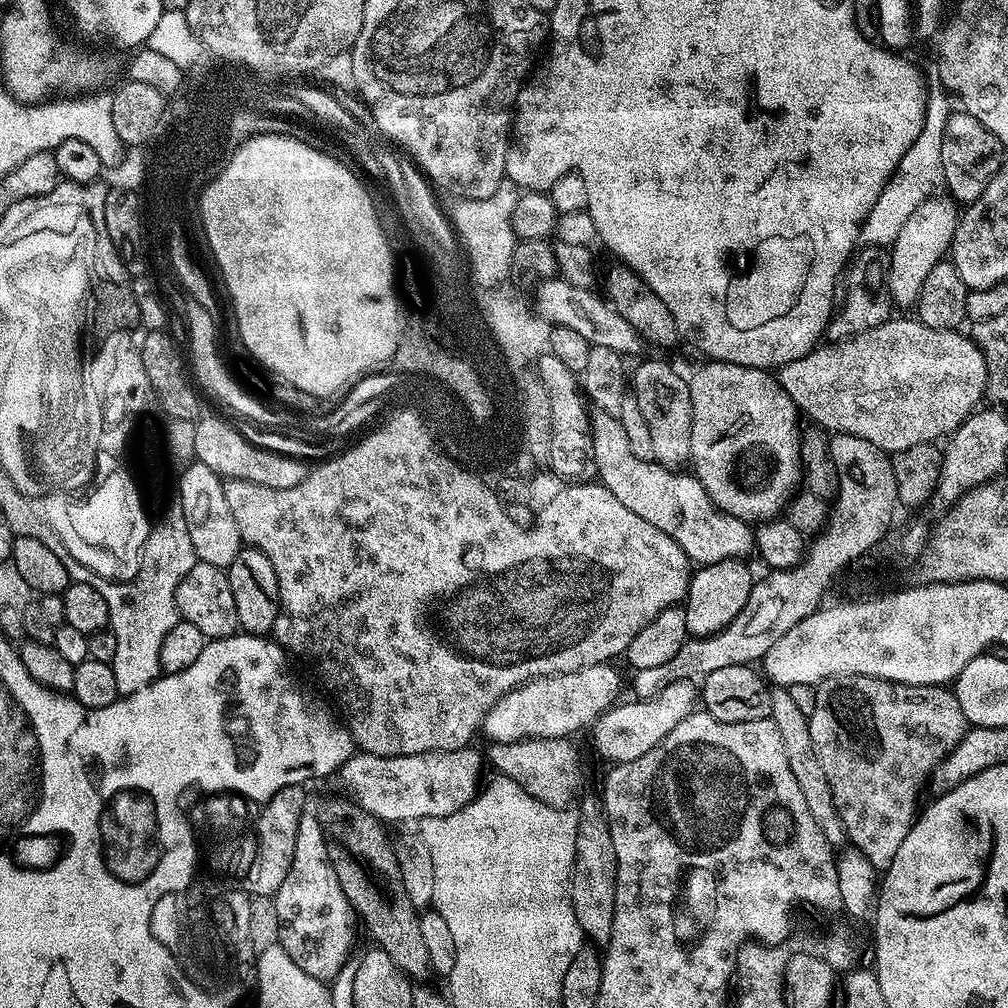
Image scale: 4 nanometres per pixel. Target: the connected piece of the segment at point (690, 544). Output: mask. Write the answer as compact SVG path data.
M596 410L590 416L592 460L594 468L600 471L599 483L608 488L626 510L634 510L638 518L646 518L650 526L658 526L658 530L674 538L693 565L703 566L753 555L754 532L749 521L739 520L716 508L695 475L683 476L683 471L664 468L655 459L636 456L623 422L619 415L612 414L608 410Z

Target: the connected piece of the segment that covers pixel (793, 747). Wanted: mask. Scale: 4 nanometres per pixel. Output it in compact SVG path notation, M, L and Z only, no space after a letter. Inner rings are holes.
M782 685L771 687L770 719L778 727L778 732L782 737L782 746L786 749L790 770L793 771L794 778L797 779L798 786L801 787L802 796L806 801L806 806L810 809L810 814L814 817L814 822L822 830L828 844L834 848L841 847L845 843L847 836L841 824L841 819L838 818L833 795L830 794L830 784L826 779L826 774L823 773L821 762L818 761L817 751L814 750L807 715L797 707L797 703L792 699L788 687Z

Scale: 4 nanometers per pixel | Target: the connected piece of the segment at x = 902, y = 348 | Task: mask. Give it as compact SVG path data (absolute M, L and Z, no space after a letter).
M890 318L886 322L882 322L882 326L874 326L870 330L858 333L857 336L848 336L845 340L821 343L813 348L812 351L807 352L806 355L789 359L778 372L780 383L788 389L789 394L796 401L797 409L800 409L806 416L808 414L813 422L816 423L813 425L819 426L832 434L846 432L860 438L866 438L870 442L874 442L883 452L889 454L908 450L910 446L930 444L939 441L939 436L945 435L944 437L947 437L955 432L960 427L960 423L977 411L979 404L976 403L982 398L985 399L988 386L988 371L986 370L986 362L984 361L982 350L977 346L975 340L969 338L965 333L964 337L963 331L950 328L946 330L931 328L926 326L919 318L911 318L912 320L896 319Z

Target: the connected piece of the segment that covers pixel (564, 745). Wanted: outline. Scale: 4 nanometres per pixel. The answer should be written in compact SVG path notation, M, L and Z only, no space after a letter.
M559 736L558 738L538 738L537 740L519 740L513 744L492 744L487 759L496 766L496 772L508 776L526 794L538 798L538 802L546 802L546 806L568 808L578 800L580 788L580 756L572 745L571 739Z

